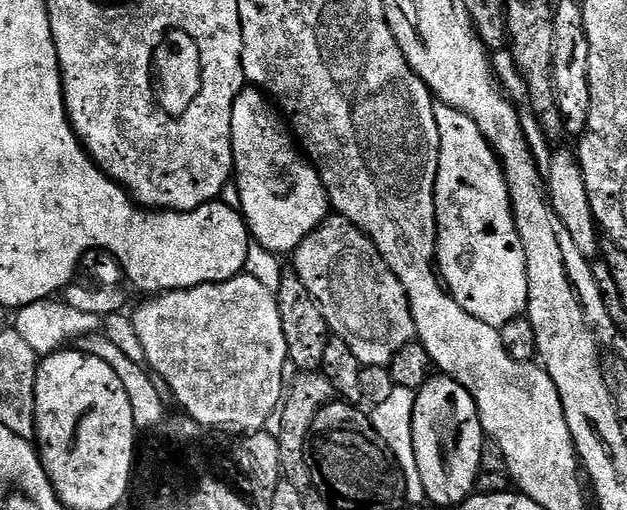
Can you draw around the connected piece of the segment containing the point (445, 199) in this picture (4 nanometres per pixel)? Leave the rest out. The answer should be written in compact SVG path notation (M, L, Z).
M437 103L434 118L438 122L440 157L436 179L436 262L438 275L449 296L453 296L478 322L500 329L506 322L521 319L528 311L528 275L526 256L512 218L508 184L495 153L469 116Z

